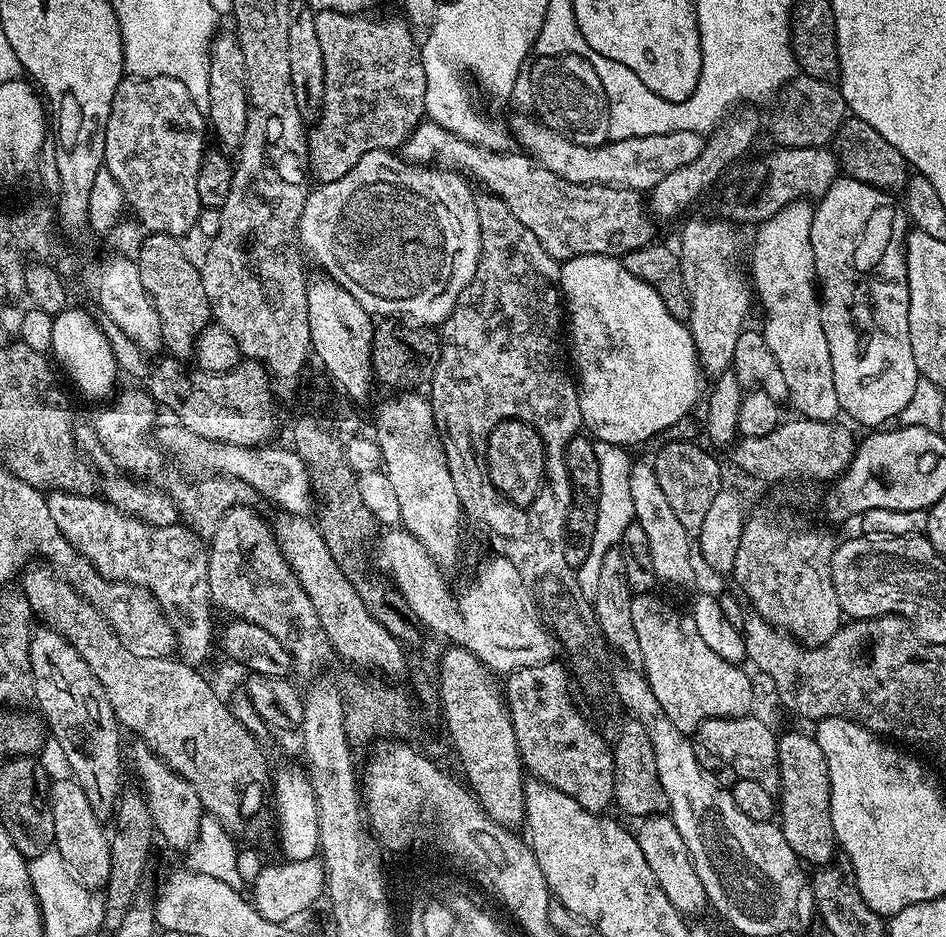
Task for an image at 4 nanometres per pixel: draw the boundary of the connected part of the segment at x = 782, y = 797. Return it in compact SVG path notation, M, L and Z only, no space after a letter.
M781 731L776 749L780 771L778 823L786 843L805 865L829 865L837 855L838 845L830 822L830 774L826 754L822 754L822 746L818 746L815 735L808 733L807 736L804 732Z

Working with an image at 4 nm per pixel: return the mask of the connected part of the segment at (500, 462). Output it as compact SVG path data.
M503 420L485 441L485 467L491 484L516 506L531 505L541 491L546 467L543 440L535 427L523 420Z

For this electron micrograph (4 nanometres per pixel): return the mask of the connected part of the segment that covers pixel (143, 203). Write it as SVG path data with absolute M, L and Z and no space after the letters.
M142 76L139 78L125 78L120 81L118 90L112 99L112 109L110 110L110 118L104 127L104 168L114 178L114 182L118 182L118 186L124 191L124 199L129 209L136 211L136 216L142 223L148 227L149 233L161 232L167 236L175 236L184 238L188 231L197 227L201 206L198 198L198 170L206 155L206 147L204 148L204 128L206 132L206 116L202 111L201 105L195 104L190 98L190 94L186 90L186 86L182 86L182 82L178 82L178 78L170 78L169 76Z

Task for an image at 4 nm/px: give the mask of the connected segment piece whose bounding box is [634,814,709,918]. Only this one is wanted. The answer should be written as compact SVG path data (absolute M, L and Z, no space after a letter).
M653 814L643 817L634 828L638 846L646 856L647 865L654 872L658 886L676 911L685 918L699 914L703 908L709 907L708 895L702 886L702 878L698 878L698 870L690 858L690 850L686 850L686 842L682 842L682 834L678 834L678 826L674 826L671 815Z

